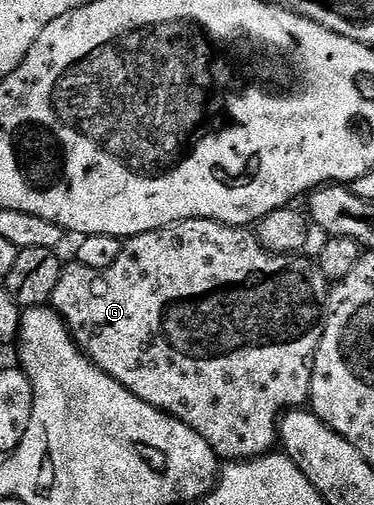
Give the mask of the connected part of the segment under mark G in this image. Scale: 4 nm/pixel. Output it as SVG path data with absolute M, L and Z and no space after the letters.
M183 219L180 223L171 223L157 231L147 231L133 235L124 243L118 261L110 269L86 269L86 265L72 261L61 270L58 285L50 306L62 317L68 326L72 339L85 355L100 367L114 381L130 389L142 401L154 405L167 415L173 415L178 421L190 425L217 457L224 461L243 461L258 459L267 455L278 443L278 420L289 409L300 409L309 402L312 394L312 366L316 360L316 350L322 341L326 304L330 284L324 278L320 268L311 258L299 255L272 255L256 240L251 230L243 227L228 227L225 223L215 223L212 219Z

